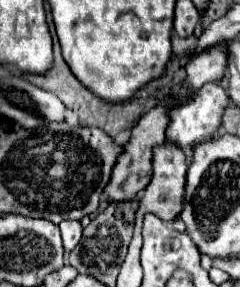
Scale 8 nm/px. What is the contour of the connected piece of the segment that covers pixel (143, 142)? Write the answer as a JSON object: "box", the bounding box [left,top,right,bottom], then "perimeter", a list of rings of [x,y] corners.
{"box":[104,97,172,203],"perimeter":[[[172,97],[160,101],[154,109],[150,109],[146,115],[142,115],[138,125],[132,129],[132,139],[128,141],[128,145],[124,145],[124,153],[118,157],[118,161],[112,169],[110,183],[104,189],[104,193],[108,195],[108,201],[114,201],[114,203],[130,201],[150,183],[150,179],[152,179],[152,149],[154,149],[154,145],[160,145],[166,141],[166,135],[164,135],[166,127],[168,127],[166,109],[170,105],[172,105]]]}

